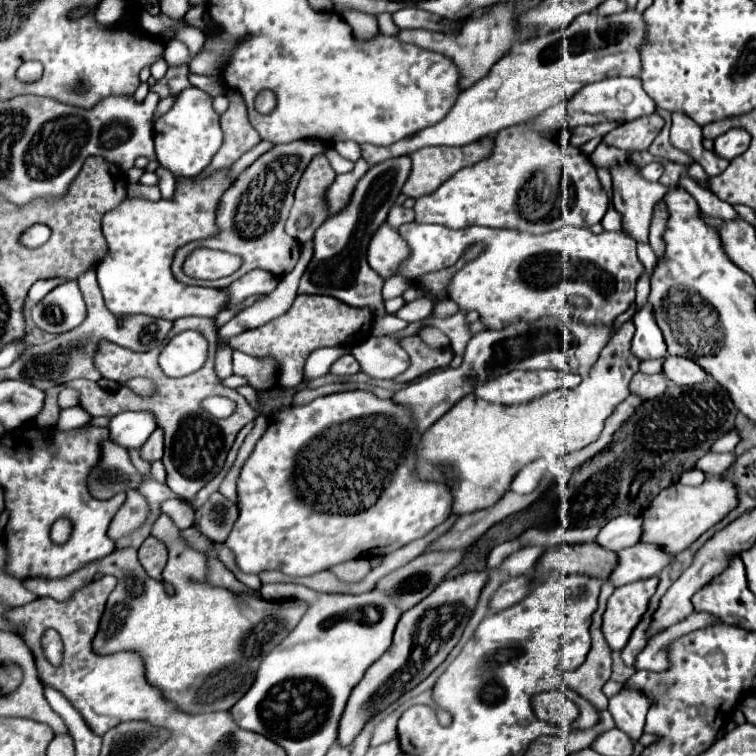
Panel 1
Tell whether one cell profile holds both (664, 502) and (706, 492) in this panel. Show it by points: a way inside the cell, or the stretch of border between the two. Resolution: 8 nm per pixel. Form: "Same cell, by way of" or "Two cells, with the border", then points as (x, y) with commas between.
Same cell, by way of (685, 504)

